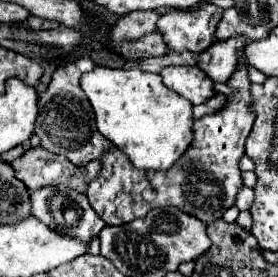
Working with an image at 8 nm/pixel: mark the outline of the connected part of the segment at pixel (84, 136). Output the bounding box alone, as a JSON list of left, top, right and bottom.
[35,58,111,166]

